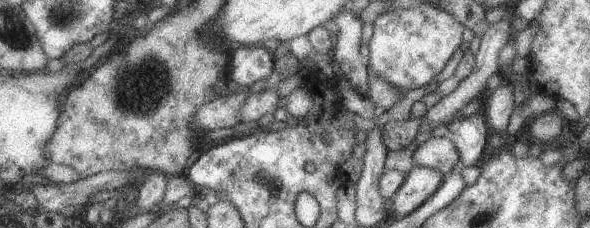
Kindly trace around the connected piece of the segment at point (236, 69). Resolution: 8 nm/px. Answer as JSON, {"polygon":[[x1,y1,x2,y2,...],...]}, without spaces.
{"polygon":[[263,45,239,46,234,49,232,79,245,89,275,76,275,55]]}

